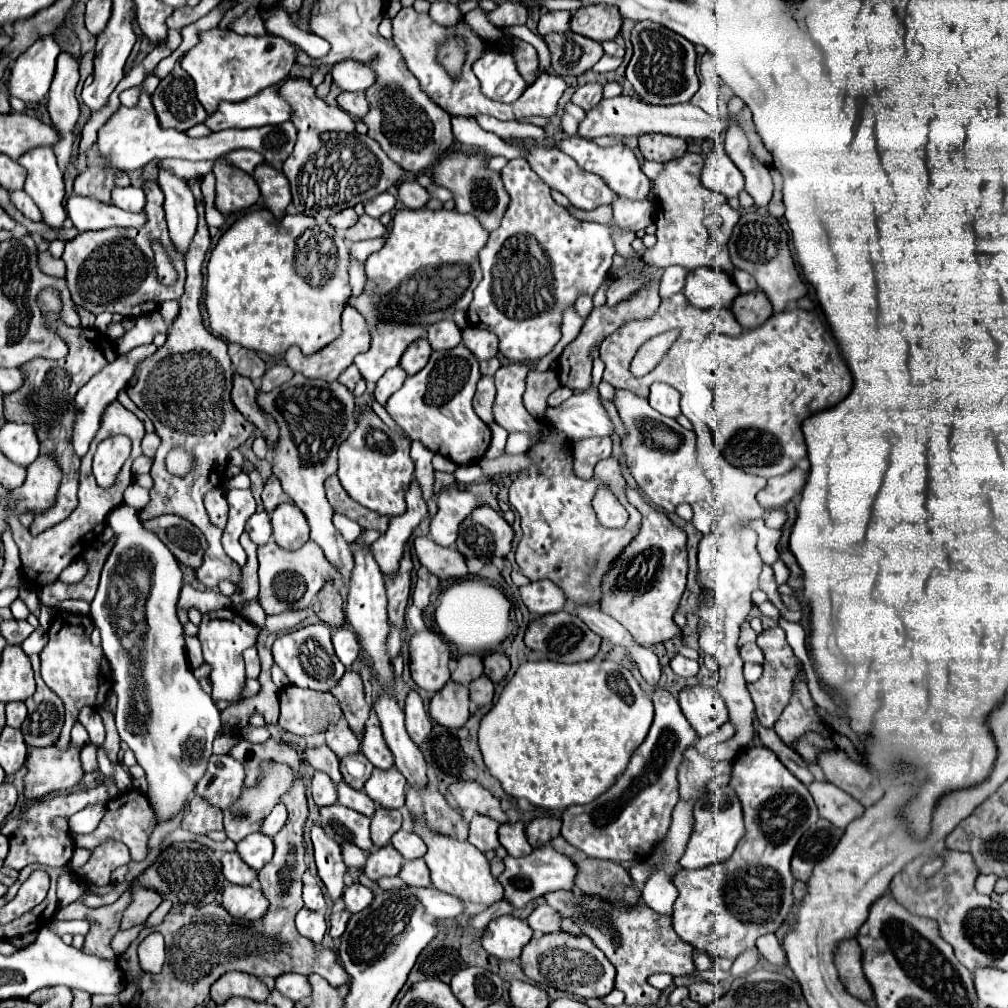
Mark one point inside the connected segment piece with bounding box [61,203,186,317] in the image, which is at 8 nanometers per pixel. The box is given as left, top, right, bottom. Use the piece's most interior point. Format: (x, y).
(113, 270)

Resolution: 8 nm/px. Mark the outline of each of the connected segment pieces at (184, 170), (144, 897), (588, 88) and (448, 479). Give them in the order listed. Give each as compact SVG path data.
M161 159L157 161L159 169L165 169L185 181L195 175L207 175L213 169L213 161L187 161L187 159Z
M135 885L131 889L131 905L123 911L123 919L121 919L121 929L131 929L135 925L141 925L147 921L147 917L159 907L163 899L159 897L159 893L149 891L141 885Z
M587 83L579 87L573 95L573 103L581 105L583 109L593 109L603 99L603 85L601 83Z
M435 471L435 483L433 483L433 493L439 493L441 489L449 487L451 483L455 483L455 477L451 473L441 473L441 471Z

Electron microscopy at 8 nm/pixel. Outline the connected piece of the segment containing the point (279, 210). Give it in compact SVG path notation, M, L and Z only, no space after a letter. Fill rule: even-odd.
M261 163L261 165L257 165L253 179L259 185L259 191L261 191L261 197L267 205L267 209L275 217L283 217L287 205L291 203L291 191L287 185L287 177L283 177L283 173L273 169L271 165Z

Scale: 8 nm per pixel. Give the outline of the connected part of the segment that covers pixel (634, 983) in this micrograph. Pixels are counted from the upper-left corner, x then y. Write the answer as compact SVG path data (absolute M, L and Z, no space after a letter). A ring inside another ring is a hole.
M551 891L543 895L547 905L555 907L563 917L573 919L587 937L609 957L613 967L617 969L615 987L625 993L627 1005L655 1005L661 991L647 983L647 977L653 973L691 973L693 965L693 947L687 945L673 933L671 917L659 915L645 905L637 905L631 909L623 909L611 903L605 903L597 897L587 897L577 891L571 893Z

